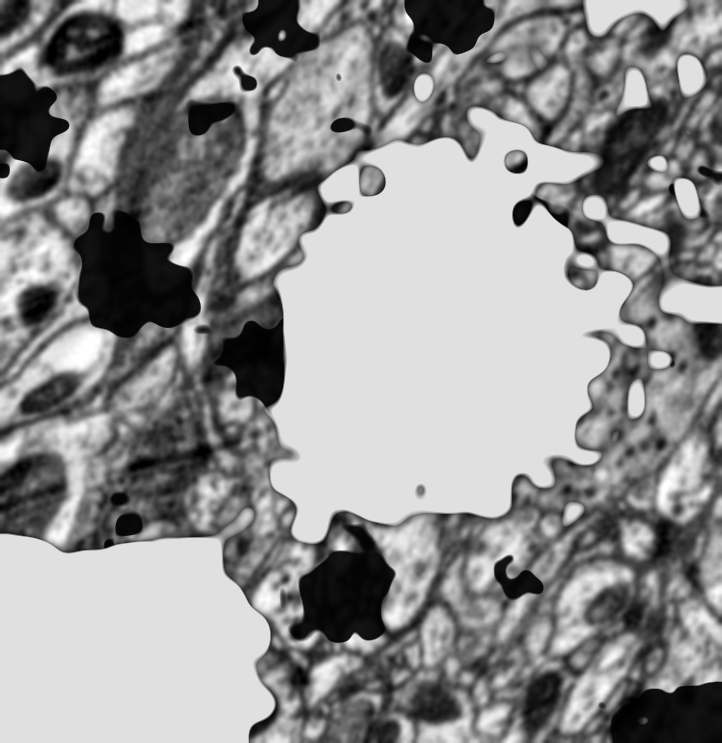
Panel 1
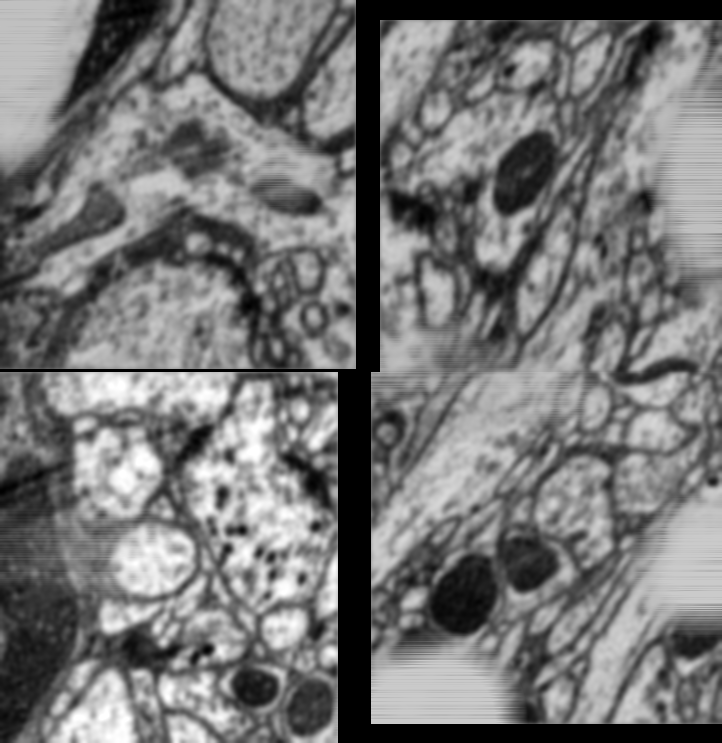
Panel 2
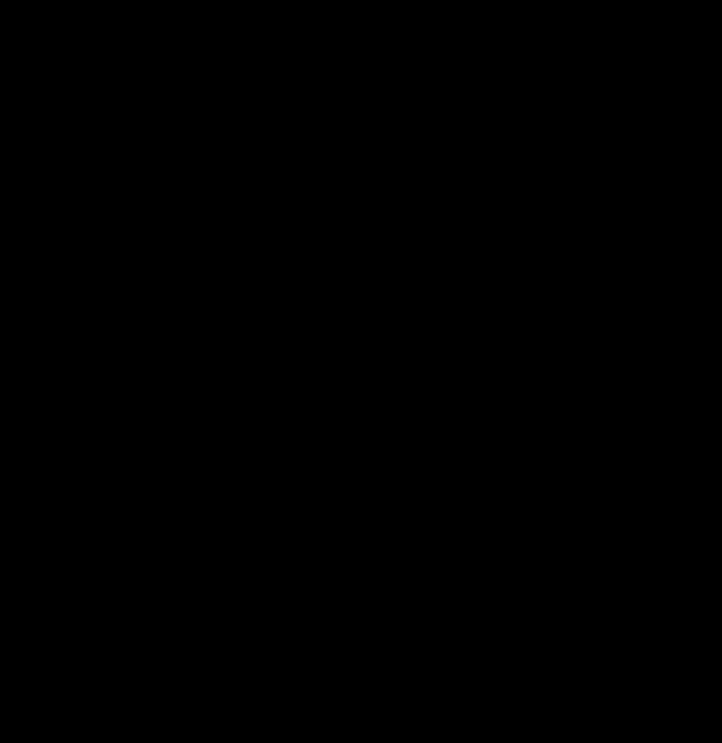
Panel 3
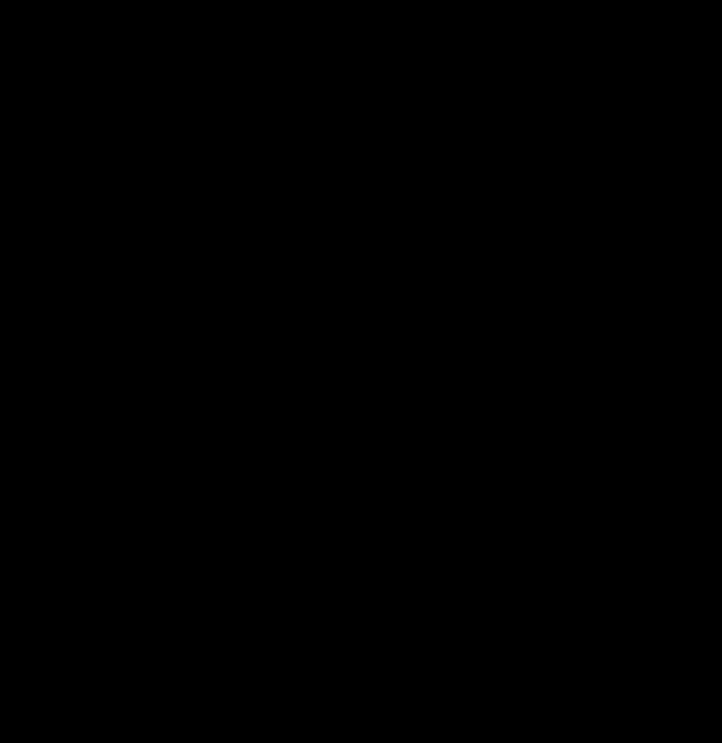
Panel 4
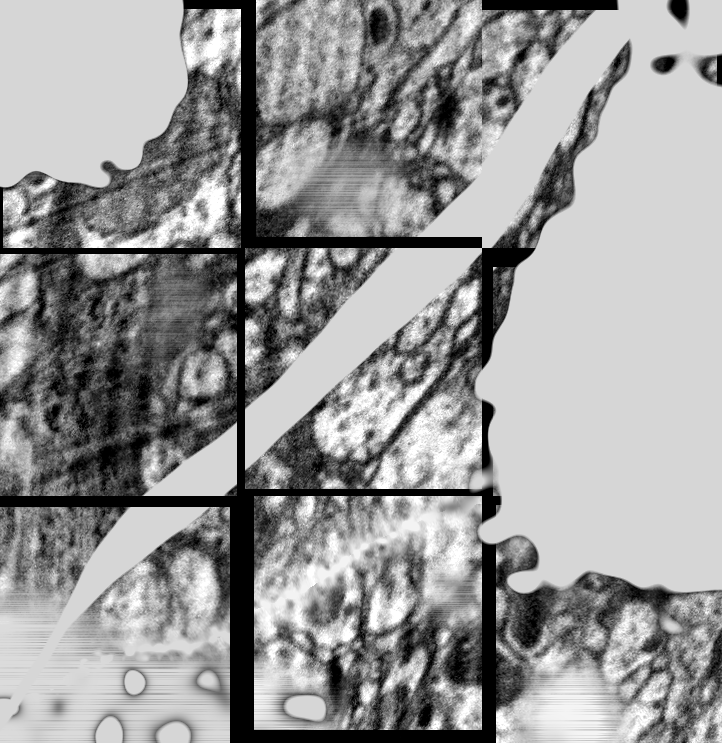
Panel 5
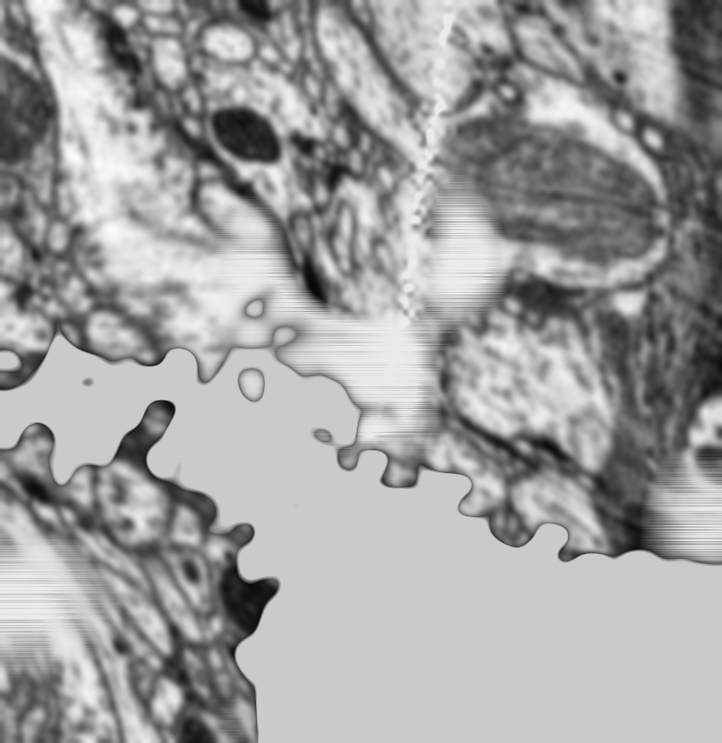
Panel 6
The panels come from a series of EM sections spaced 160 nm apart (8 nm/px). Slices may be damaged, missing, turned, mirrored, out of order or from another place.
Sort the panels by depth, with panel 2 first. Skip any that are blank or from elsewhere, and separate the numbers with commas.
2, 6, 5, 1

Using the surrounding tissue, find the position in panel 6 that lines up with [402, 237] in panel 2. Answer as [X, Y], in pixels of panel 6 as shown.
[355, 190]

